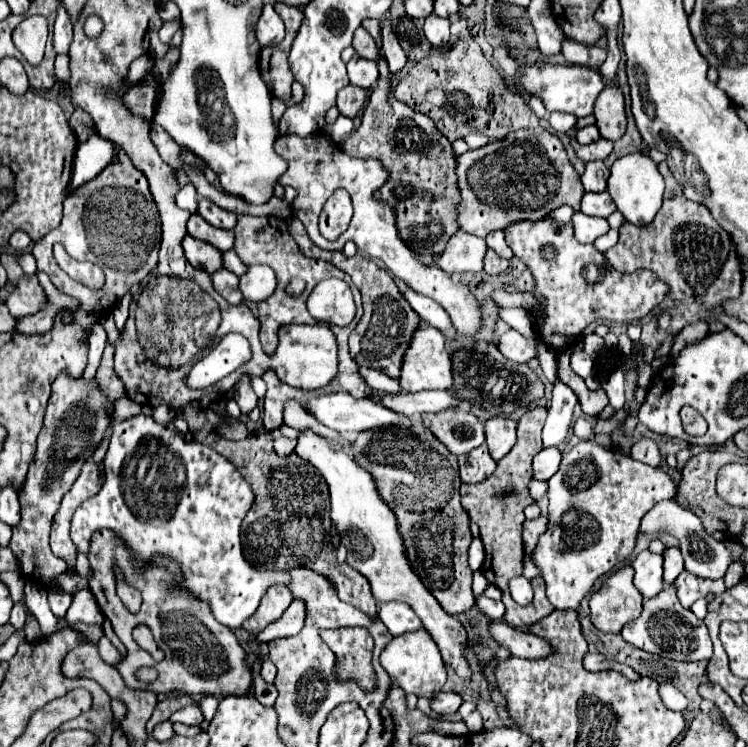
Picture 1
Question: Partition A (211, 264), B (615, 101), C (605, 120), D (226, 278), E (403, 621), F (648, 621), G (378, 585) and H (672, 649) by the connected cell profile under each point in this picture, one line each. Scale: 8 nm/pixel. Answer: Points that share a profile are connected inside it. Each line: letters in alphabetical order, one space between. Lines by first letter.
A
B C
D
E
F H
G

